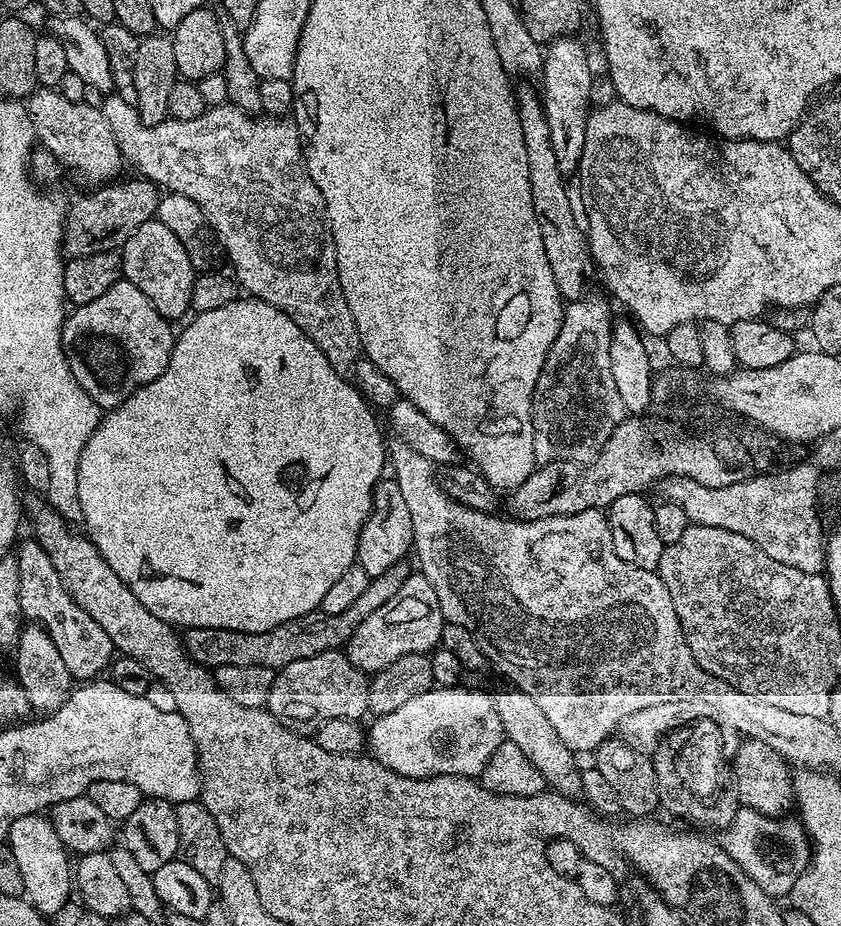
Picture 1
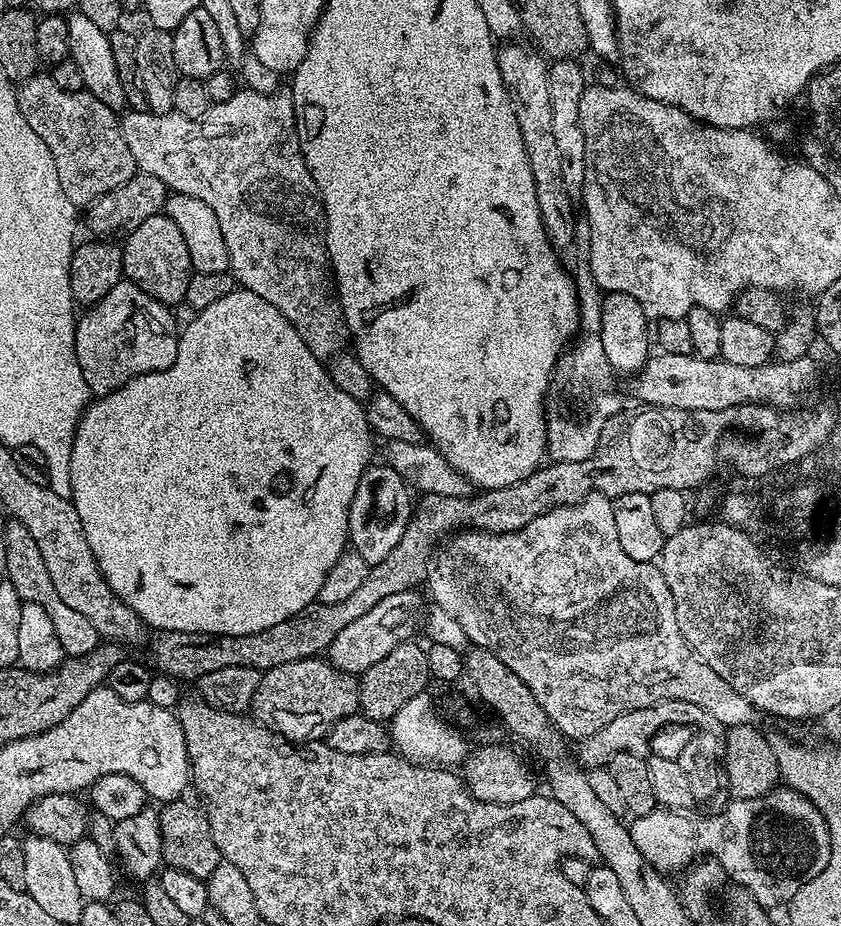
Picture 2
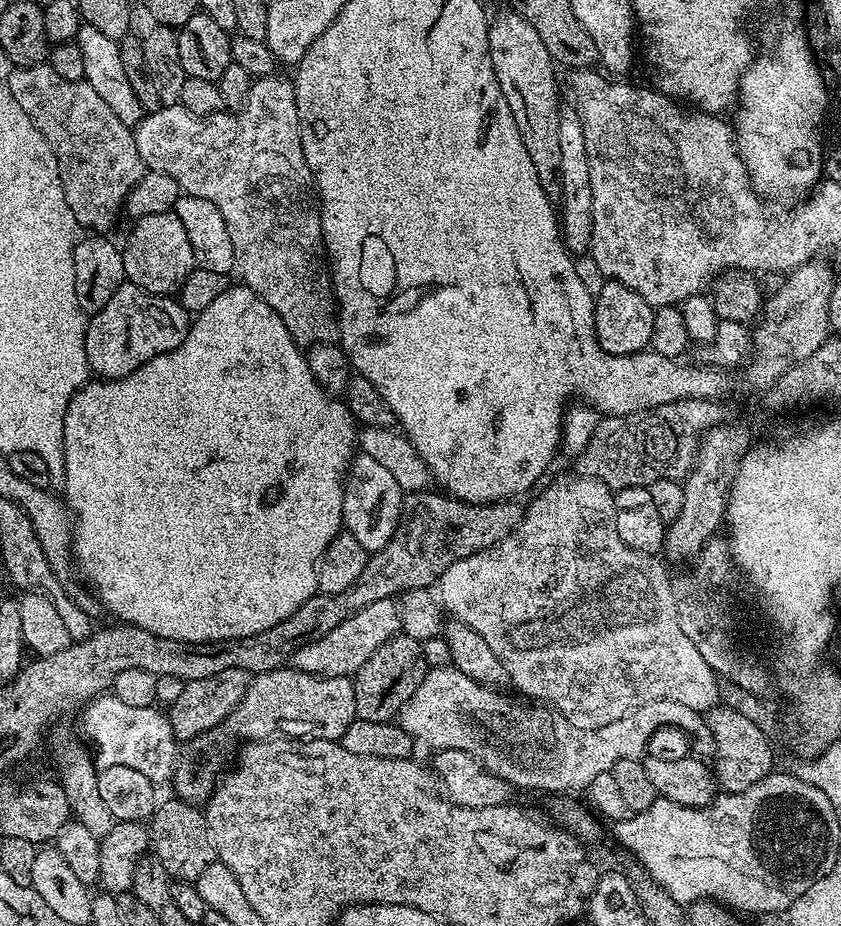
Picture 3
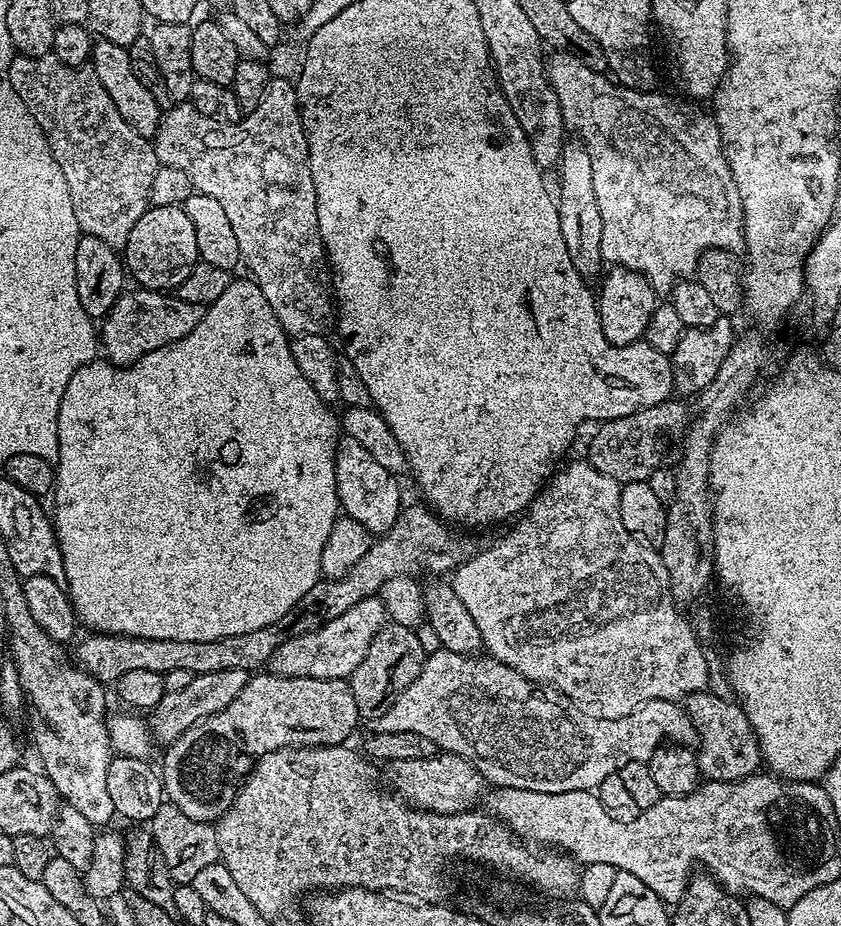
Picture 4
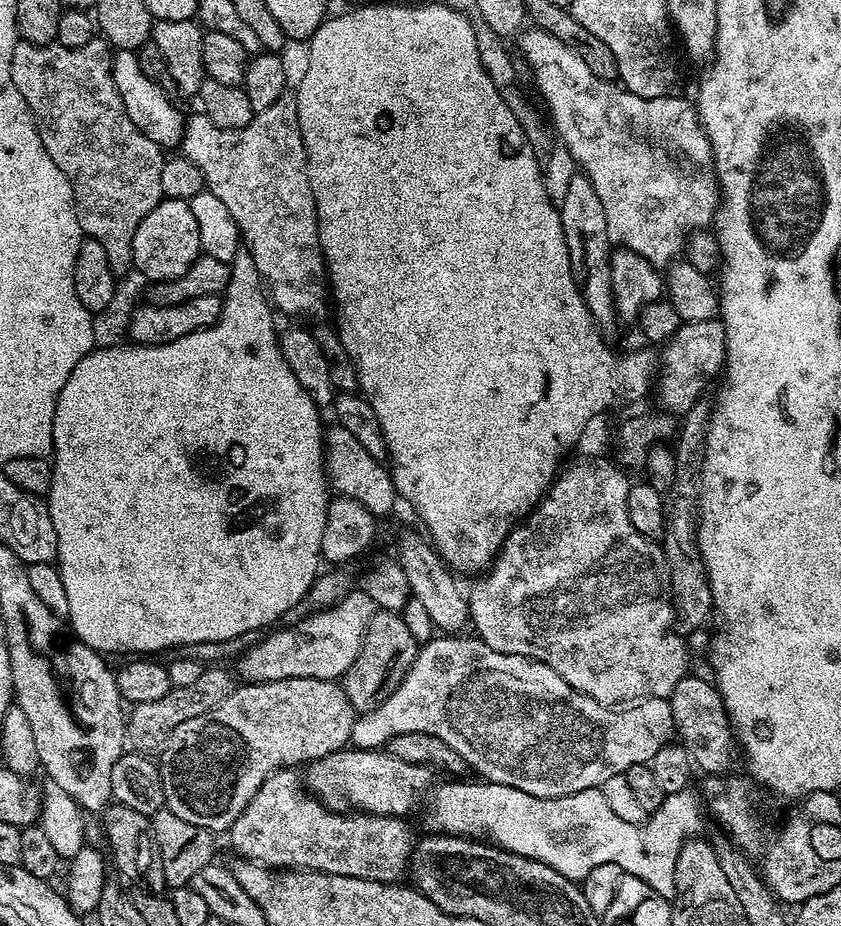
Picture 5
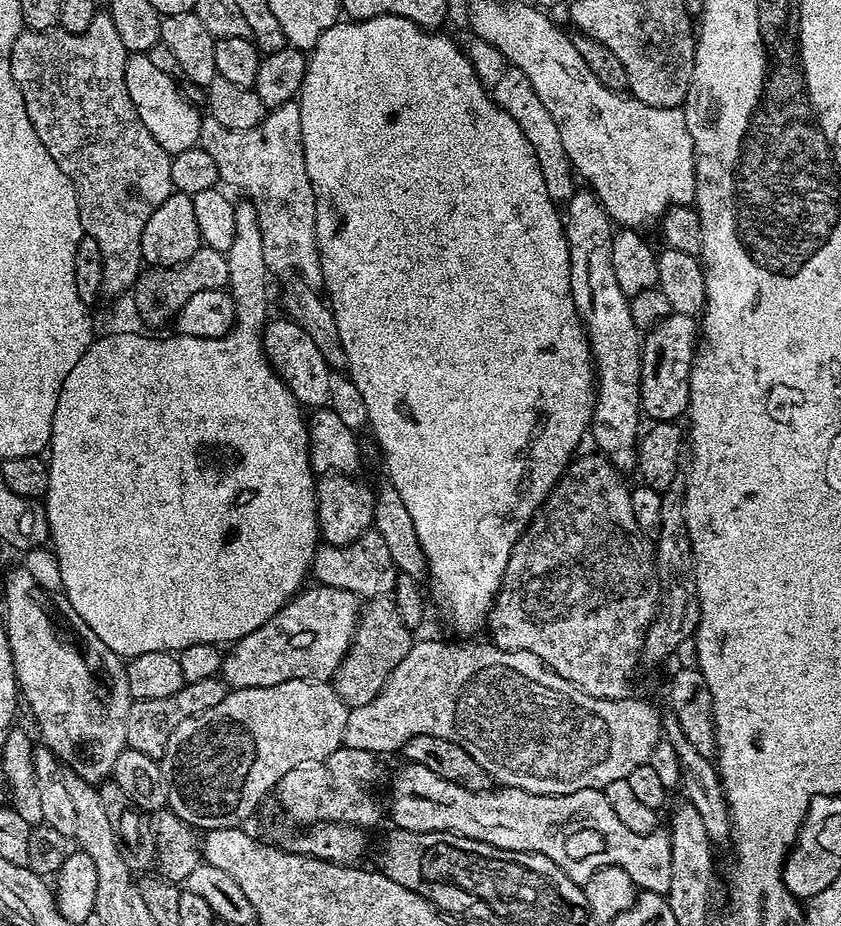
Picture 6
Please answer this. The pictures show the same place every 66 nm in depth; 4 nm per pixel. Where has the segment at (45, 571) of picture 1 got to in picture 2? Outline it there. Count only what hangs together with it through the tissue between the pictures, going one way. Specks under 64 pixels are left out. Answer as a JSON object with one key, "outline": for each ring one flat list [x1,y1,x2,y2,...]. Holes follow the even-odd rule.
{"outline":[[13,519,6,523,6,570,7,580,14,582,14,590,18,590,25,603,37,603,45,608,69,657,90,654,101,644,102,638,98,630,90,626,88,619,82,618,82,614,77,614,75,610,70,610,70,606,66,606,66,602,58,598,58,590,54,590,54,582,50,582,50,574,46,571,46,562,42,562,38,542,34,542,30,530,26,530,22,522]]}

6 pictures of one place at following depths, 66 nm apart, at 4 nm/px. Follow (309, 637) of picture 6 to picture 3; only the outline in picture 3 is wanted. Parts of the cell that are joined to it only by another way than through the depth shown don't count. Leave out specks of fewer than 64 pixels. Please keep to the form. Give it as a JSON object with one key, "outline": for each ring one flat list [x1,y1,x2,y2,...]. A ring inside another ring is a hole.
{"outline":[[389,598,373,602,366,610,358,610,358,614,348,616,342,626,334,626,330,634,322,634,314,642,306,642,296,649,290,657,291,667,315,676,347,676,355,677,356,671,378,650,401,631,400,605]]}

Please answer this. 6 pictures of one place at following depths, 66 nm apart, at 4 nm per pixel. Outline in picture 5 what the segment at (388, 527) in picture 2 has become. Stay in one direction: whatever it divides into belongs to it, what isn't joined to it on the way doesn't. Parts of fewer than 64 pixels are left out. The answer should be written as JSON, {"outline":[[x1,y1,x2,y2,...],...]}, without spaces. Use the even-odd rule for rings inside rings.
{"outline":[[333,423,331,427,324,433,324,471,329,485,339,495,352,496,354,502,362,502,362,506,366,506,372,516,383,518,398,504,398,493,392,481,391,471,381,461,366,454,366,450,362,450,350,430,337,423]]}

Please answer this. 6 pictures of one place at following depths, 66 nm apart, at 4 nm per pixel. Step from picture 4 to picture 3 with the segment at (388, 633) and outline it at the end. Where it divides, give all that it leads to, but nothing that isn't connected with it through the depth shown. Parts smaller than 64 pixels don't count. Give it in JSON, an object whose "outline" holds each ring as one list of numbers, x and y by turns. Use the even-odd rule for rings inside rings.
{"outline":[[403,634,390,638,356,671,352,680,354,686,354,706,359,719,366,722,395,721,401,710,414,698,414,690,422,686,429,664,423,654,421,641]]}

